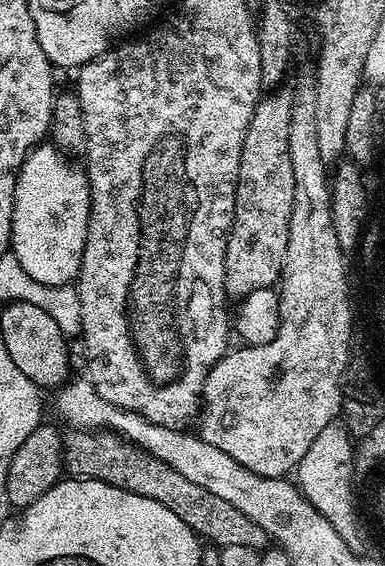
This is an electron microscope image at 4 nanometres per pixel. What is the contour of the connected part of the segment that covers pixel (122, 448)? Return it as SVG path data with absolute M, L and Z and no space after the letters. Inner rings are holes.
M71 430L68 433L63 436L63 466L68 477L105 482L117 486L117 490L129 490L129 494L153 498L161 502L161 506L173 510L173 514L194 530L196 536L219 548L249 546L263 550L268 547L267 532L261 530L257 522L245 518L237 506L217 498L217 494L209 494L209 490L197 486L197 482L189 482L189 478L177 474L173 466L165 466L161 458L153 458L153 454L131 444L118 432Z

